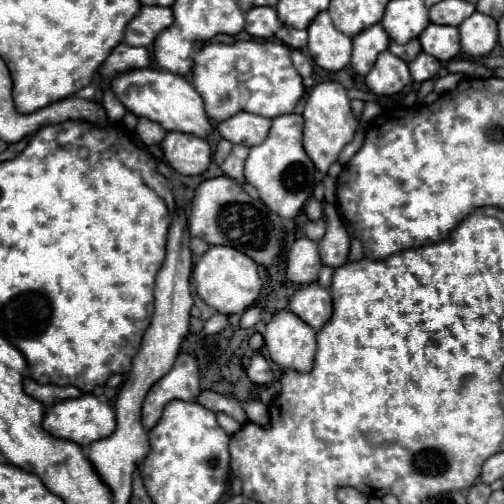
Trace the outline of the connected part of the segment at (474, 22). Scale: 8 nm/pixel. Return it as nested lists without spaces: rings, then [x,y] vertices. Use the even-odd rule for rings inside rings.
[[[474,12],[470,18],[466,18],[458,26],[458,30],[460,30],[462,52],[472,58],[488,56],[498,42],[496,20],[492,16],[480,14],[480,12]]]

